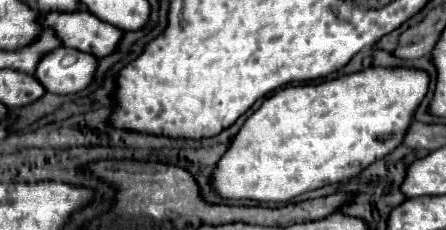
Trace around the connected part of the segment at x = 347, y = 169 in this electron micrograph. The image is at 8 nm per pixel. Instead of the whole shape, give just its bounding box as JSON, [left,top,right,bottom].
[211,68,427,202]

